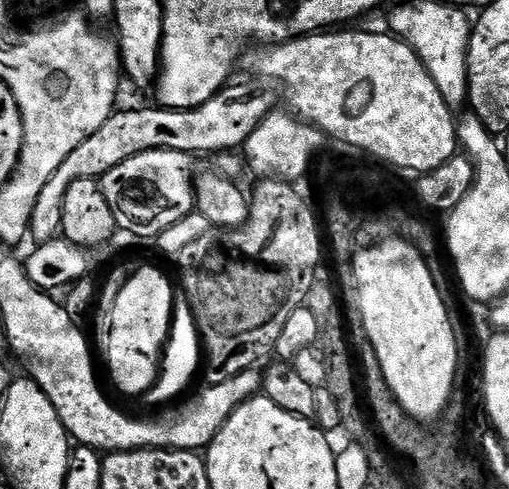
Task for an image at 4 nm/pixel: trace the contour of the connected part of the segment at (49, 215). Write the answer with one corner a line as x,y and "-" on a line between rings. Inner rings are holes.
244,84
221,87
214,98
202,102
197,108
132,108
129,112
117,110
99,130
94,130
86,142
81,142
73,152
50,174
50,182
42,186
38,202
34,202
34,214
30,236
37,245
57,239
62,232
62,210
66,202
66,190
79,180
103,178
114,166
122,166
126,158
134,154
146,154
146,150
178,150
189,154
196,152
216,152
228,154
239,149
248,136
263,122
270,112
268,100
256,96
248,100
248,88
-
36,239
36,240
35,240

